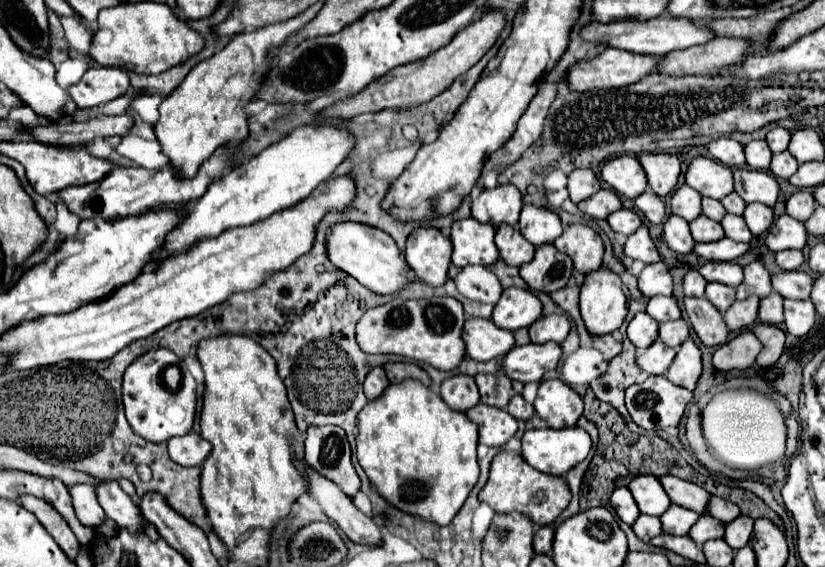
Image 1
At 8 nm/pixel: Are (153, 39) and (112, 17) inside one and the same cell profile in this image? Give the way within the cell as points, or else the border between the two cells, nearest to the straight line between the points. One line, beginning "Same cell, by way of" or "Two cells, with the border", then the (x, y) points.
Same cell, by way of (130, 27)

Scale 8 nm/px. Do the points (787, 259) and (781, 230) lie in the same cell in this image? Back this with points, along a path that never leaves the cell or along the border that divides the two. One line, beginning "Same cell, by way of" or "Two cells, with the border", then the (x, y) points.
Two cells, with the border (775, 253), (780, 252), (781, 250), (802, 250)

